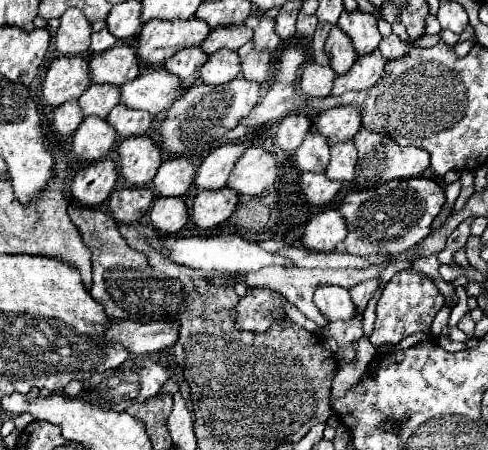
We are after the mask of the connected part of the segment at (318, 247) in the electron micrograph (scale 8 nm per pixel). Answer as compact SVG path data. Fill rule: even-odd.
M327 209L317 213L303 231L303 247L309 251L335 251L335 245L343 241L347 235L347 227L343 217L335 209Z

